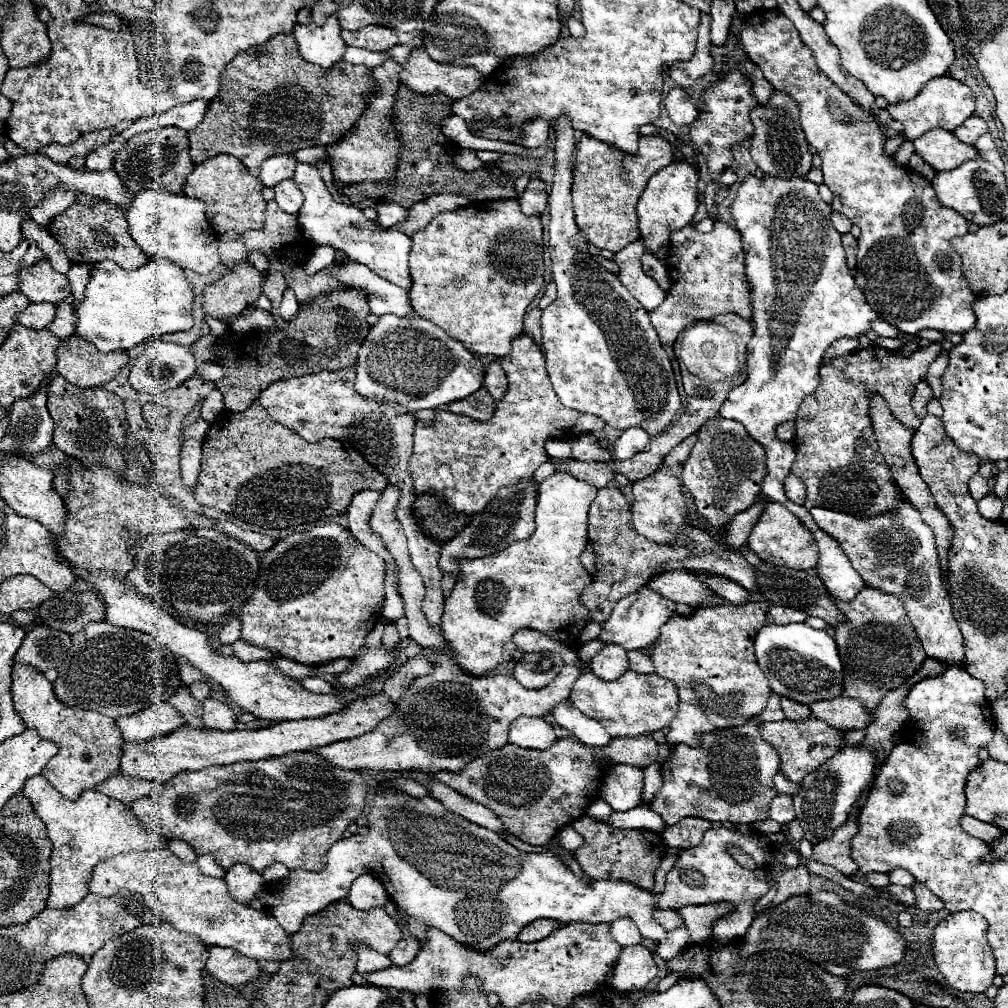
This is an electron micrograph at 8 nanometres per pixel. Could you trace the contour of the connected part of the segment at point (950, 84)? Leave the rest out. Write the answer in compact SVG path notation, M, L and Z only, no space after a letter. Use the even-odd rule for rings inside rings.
M938 76L938 78L932 78L924 86L924 90L918 96L914 96L912 100L890 104L888 108L890 108L892 118L904 124L904 128L906 128L904 134L908 138L918 138L932 128L944 128L944 130L952 132L956 126L960 126L964 120L968 120L974 114L976 102L974 102L972 90L966 84L962 84L950 76Z

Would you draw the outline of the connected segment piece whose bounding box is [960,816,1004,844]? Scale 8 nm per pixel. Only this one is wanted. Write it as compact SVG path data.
M962 816L962 828L970 834L970 836L974 836L974 838L980 838L980 840L984 840L986 844L990 844L992 840L996 840L1000 834L1004 834L1004 830L1000 830L1000 828L996 828L996 826L992 826L992 824L986 824L986 822L980 822L980 820L976 820L976 818L972 818L972 816Z

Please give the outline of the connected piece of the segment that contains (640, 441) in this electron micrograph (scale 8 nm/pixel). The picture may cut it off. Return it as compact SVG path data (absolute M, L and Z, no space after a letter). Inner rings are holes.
M628 428L620 434L620 438L614 442L610 454L612 460L628 460L634 454L642 452L650 442L650 436L642 428Z

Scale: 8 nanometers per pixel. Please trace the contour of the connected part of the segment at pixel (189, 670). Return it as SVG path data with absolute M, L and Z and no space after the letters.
M176 656L176 664L178 664L180 680L182 680L184 684L192 684L192 682L198 682L198 680L200 680L200 672L198 672L188 660L184 660L182 656Z

